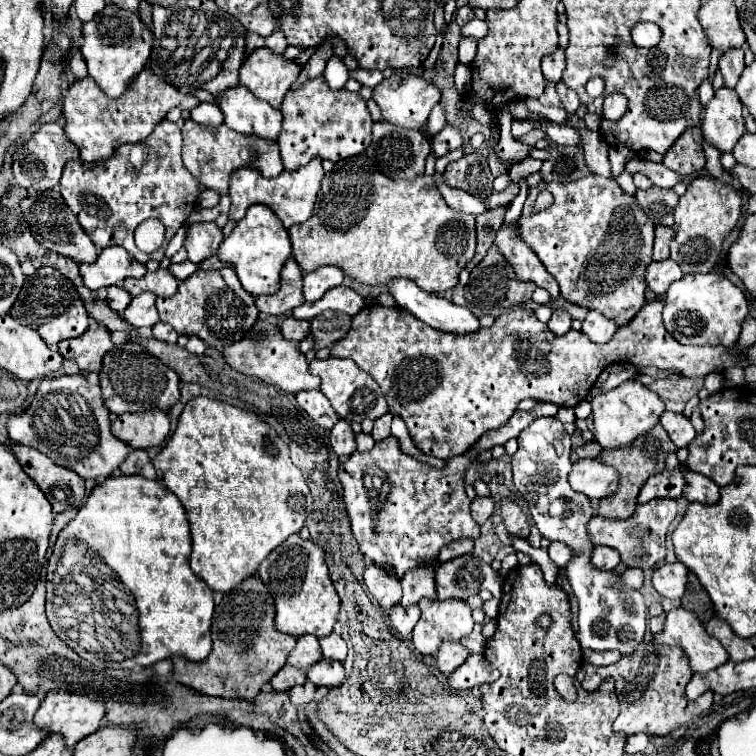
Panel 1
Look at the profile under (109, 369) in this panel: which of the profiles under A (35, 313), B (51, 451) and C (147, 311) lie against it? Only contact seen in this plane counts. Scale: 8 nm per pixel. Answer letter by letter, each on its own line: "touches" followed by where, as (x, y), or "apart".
A: apart
B: touches (103, 399)
C: apart

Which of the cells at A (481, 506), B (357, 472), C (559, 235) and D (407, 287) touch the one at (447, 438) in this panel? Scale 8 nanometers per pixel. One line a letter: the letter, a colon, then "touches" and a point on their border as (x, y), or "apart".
A: apart
B: touches (483, 437)
C: touches (635, 316)
D: touches (432, 326)

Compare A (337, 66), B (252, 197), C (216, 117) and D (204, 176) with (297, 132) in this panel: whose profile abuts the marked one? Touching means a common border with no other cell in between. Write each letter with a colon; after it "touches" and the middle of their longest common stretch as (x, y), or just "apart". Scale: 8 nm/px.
A: touches (328, 85)
B: touches (304, 165)
C: apart
D: touches (280, 155)

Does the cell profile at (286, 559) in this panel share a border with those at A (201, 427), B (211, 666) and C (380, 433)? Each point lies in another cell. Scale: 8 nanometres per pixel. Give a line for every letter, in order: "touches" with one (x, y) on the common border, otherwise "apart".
A: touches (273, 550)
B: touches (274, 609)
C: apart

